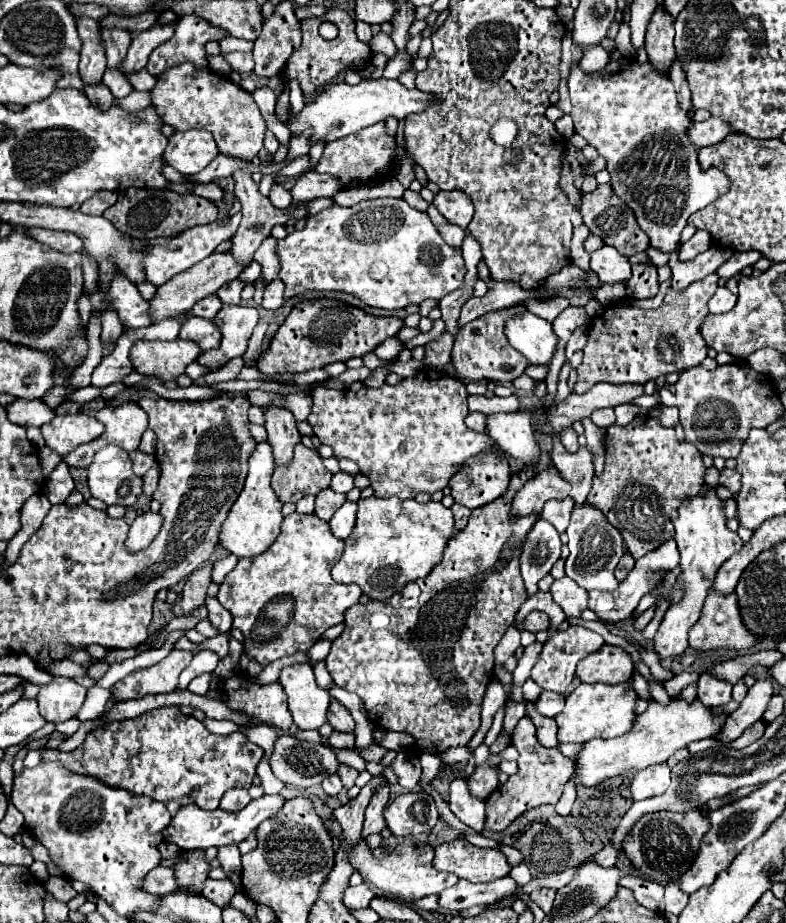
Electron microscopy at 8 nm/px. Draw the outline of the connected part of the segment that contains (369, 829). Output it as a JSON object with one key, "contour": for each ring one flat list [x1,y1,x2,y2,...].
{"contour":[[385,782,381,788,377,788,371,796,371,802,367,806,365,812,365,838,373,832,381,832,385,828,385,818,383,818,383,810,385,804,389,800,389,784]]}

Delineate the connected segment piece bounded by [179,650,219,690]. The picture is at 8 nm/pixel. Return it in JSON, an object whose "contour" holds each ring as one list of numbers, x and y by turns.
{"contour":[[201,650,199,654,195,654,193,660,191,660,191,664,181,672,181,678,179,678,179,690,185,690,187,684,189,684,195,676,215,672,217,662,219,662,219,656,217,656,215,652,211,652,211,650]]}

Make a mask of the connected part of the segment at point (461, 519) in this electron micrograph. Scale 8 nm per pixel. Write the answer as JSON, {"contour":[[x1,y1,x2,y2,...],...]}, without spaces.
{"contour":[[453,504,451,506,451,512,453,512,453,518,455,518,455,526,453,526,453,536,457,536,457,532,467,524,467,518,471,514,469,508,461,506,461,504]]}

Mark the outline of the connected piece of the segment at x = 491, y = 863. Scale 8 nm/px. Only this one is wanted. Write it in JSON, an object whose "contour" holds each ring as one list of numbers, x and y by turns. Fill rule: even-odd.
{"contour":[[463,838,437,846,433,866,469,882,491,882,511,872,511,864,503,852,477,848]]}

